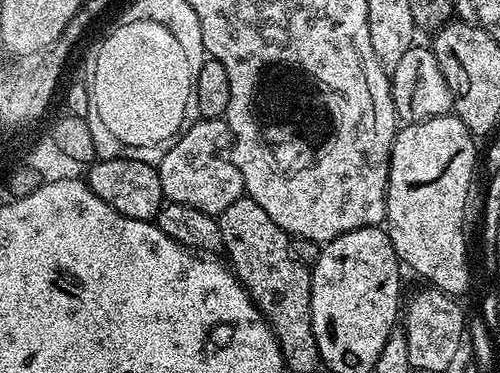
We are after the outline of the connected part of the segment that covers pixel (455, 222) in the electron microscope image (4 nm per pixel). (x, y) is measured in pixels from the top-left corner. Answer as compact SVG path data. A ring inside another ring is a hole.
M454 113L430 117L417 123L409 122L407 125L401 126L396 132L396 139L392 143L392 152L390 153L390 165L388 166L386 230L394 245L396 255L407 270L409 267L410 270L417 271L424 278L424 281L453 297L460 297L472 279L471 273L468 272L468 243L464 240L464 214L468 211L468 194L472 191L472 178L476 175L476 143L477 140L468 132L466 125L462 125L462 121Z

